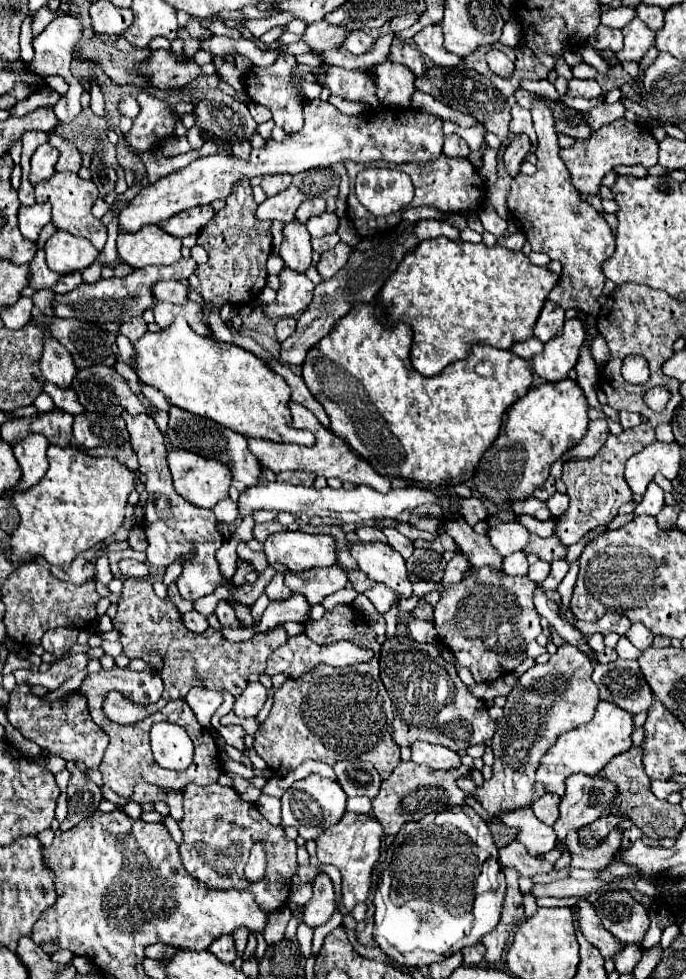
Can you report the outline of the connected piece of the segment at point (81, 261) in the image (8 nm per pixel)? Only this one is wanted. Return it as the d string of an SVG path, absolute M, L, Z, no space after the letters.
M55 231L45 243L45 253L49 269L57 273L83 271L99 255L89 239L69 235L67 231Z

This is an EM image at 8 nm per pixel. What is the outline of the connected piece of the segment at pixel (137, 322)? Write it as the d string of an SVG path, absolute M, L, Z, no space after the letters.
M139 317L139 319L131 319L129 323L123 323L121 333L127 335L131 341L137 341L143 333L147 333L147 325L145 325L143 317Z

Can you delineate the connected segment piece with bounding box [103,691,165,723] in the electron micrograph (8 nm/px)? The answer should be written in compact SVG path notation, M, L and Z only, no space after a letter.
M119 691L109 692L109 695L103 701L103 713L115 723L137 723L143 717L153 715L161 707L165 707L163 699L157 701L157 703L139 705L139 703L133 703L131 699L127 699L125 695L121 695Z

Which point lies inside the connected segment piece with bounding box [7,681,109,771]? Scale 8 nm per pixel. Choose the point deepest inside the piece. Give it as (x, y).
(64, 727)

